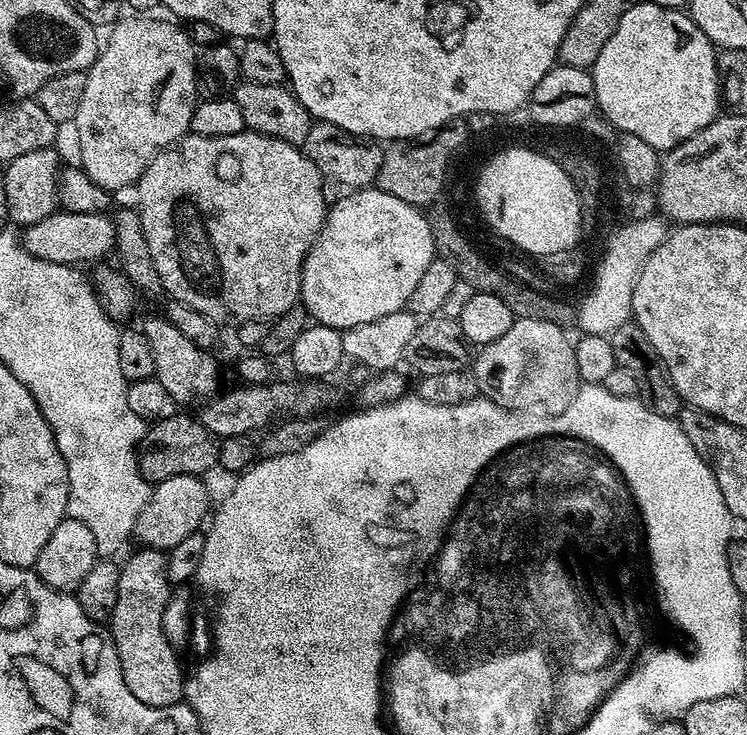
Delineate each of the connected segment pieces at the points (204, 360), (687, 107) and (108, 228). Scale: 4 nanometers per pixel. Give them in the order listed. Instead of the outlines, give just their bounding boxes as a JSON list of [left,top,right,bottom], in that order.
[[142,315,221,406],[590,2,722,150],[22,210,116,266]]

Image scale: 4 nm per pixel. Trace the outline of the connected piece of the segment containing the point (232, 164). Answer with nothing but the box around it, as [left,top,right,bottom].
[135,130,326,326]

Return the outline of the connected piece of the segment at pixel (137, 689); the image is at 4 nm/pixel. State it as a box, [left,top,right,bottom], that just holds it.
[110,546,186,708]

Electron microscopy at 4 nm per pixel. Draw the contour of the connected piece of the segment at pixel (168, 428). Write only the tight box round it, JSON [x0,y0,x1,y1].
[139,414,219,482]

